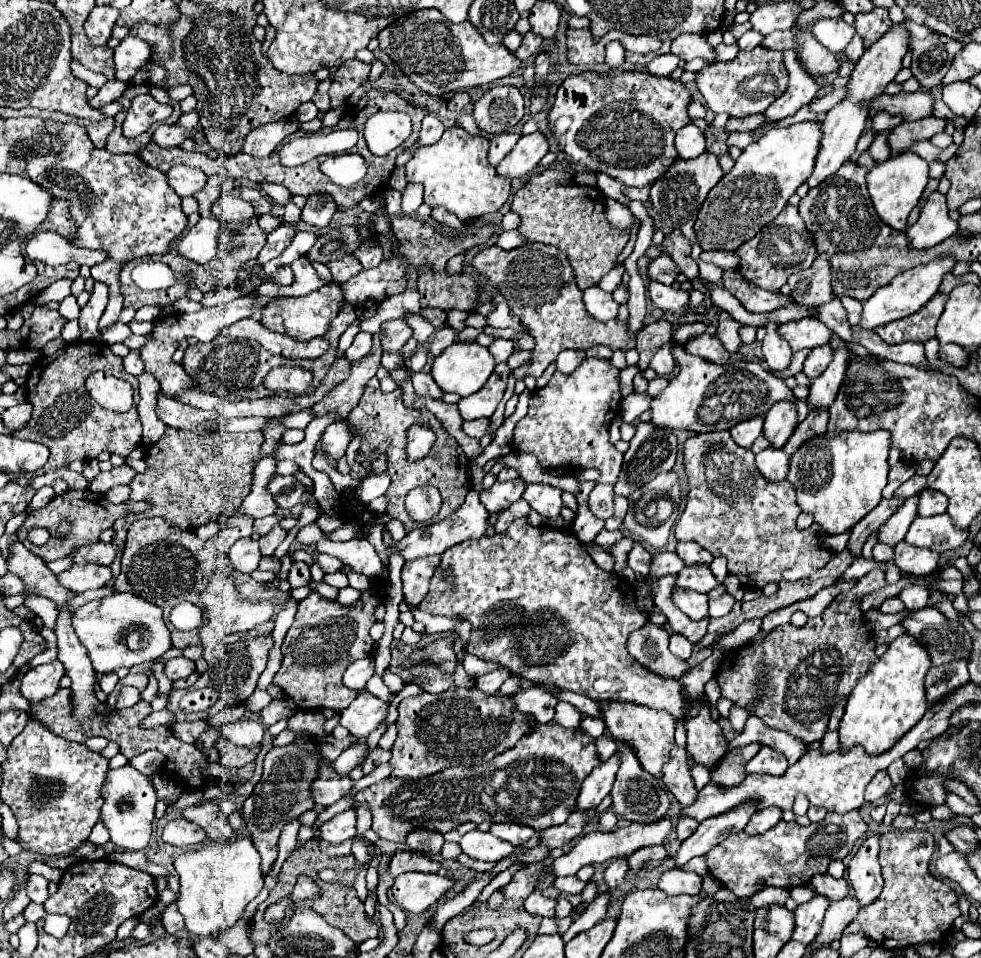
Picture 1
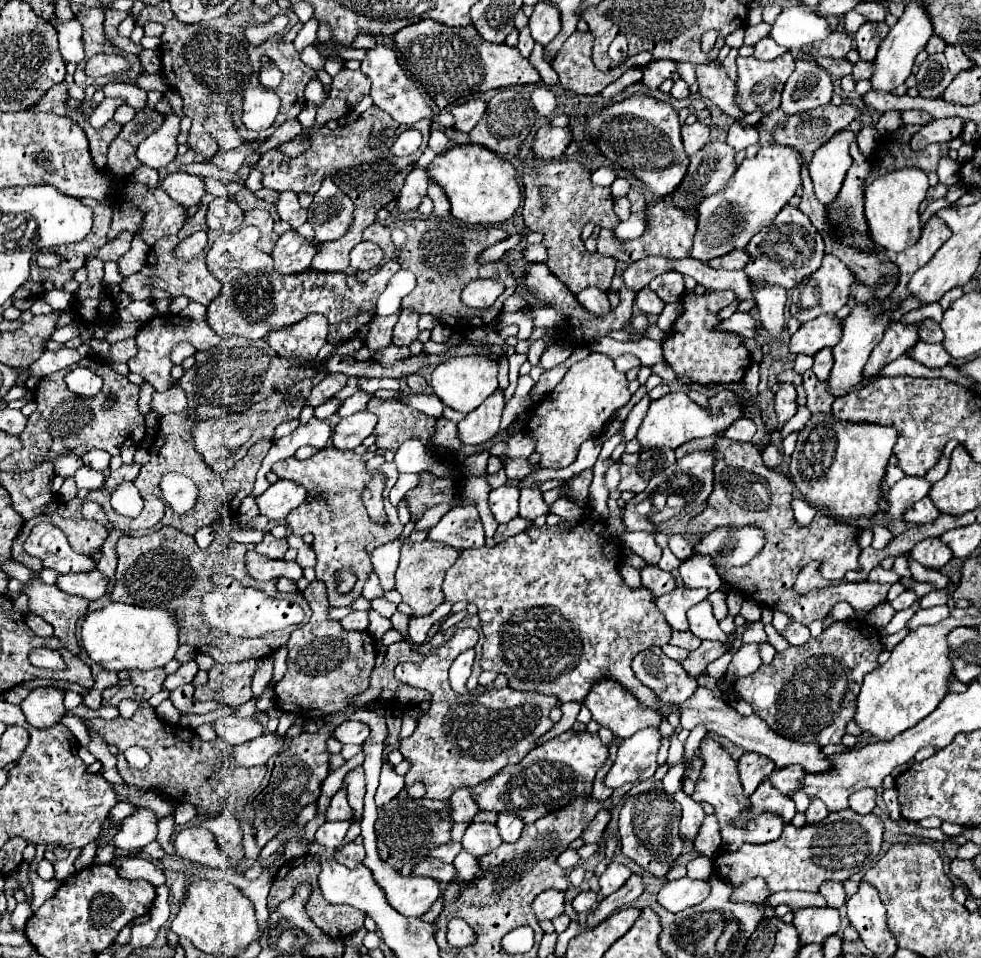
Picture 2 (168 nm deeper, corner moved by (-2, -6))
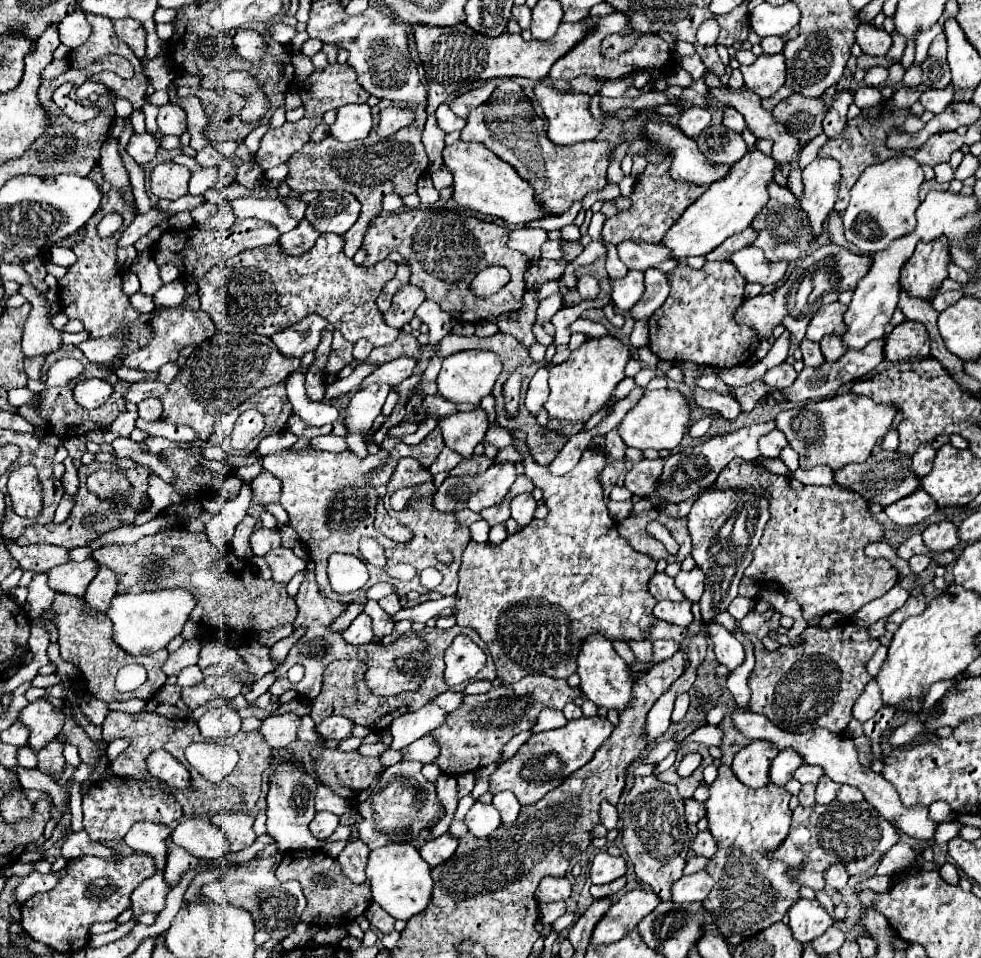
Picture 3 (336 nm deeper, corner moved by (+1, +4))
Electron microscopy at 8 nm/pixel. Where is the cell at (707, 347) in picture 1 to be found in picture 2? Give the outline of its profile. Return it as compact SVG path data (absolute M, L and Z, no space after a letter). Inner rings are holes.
M687 292L683 298L683 314L675 322L669 338L663 344L665 362L675 370L677 376L685 376L697 384L729 384L739 382L751 362L747 348L737 336L727 332L717 332L715 326L719 318L715 316L721 308L729 306L735 300L733 292L705 292L695 296Z

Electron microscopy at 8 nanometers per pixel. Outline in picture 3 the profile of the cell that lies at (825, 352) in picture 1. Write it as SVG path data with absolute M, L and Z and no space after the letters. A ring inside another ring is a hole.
M828 334L828 336L824 336L822 340L820 340L820 346L822 346L822 354L824 354L824 358L828 360L828 362L836 362L848 348L844 346L844 342L842 342L842 336L832 336L832 334Z

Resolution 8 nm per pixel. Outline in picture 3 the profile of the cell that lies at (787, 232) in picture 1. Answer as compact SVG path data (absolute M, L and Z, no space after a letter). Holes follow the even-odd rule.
M772 180L768 184L768 194L770 194L770 200L764 204L764 210L760 210L760 214L756 214L756 218L752 222L752 226L758 232L754 246L762 248L770 262L780 262L780 260L794 262L794 260L798 260L798 256L802 252L812 248L806 212L800 208L798 198L788 190L788 186L780 186Z

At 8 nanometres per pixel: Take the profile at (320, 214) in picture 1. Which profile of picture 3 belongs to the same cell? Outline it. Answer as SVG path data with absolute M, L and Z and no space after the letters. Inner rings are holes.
M320 192L306 210L306 220L320 232L346 234L360 214L360 202L348 192Z

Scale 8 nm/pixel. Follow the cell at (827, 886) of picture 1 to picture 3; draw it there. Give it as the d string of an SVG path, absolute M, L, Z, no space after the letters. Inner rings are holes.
M832 864L826 872L824 872L824 878L826 878L826 884L836 888L836 890L842 890L848 882L848 872L844 868L844 864Z

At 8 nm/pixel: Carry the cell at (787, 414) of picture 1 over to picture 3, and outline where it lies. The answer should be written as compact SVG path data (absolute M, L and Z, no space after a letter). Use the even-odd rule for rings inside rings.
M782 362L774 368L770 368L766 374L764 374L764 382L782 390L782 388L788 388L792 382L796 380L796 370L792 364L788 362Z

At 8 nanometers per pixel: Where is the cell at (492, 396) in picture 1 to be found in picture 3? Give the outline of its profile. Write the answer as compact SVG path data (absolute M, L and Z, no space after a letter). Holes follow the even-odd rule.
M476 408L474 412L456 412L452 416L440 418L438 426L442 428L444 444L462 458L470 458L474 454L474 448L484 440L488 420L486 412L482 408Z

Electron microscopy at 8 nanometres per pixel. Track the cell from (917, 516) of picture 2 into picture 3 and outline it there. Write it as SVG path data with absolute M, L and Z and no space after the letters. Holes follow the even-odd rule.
M918 488L914 494L886 506L884 512L898 526L912 526L932 516L936 508L936 502L932 502L932 498L922 488Z

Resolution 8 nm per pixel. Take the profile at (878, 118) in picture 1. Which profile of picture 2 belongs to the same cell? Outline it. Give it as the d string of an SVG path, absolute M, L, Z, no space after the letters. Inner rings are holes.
M905 110L901 112L901 124L907 126L907 124L927 124L931 122L933 116L929 116L927 112L921 112L921 110Z

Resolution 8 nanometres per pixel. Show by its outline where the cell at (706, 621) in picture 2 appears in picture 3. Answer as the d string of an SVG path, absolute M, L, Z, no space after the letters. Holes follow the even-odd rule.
M712 624L710 626L710 640L714 642L714 652L716 652L716 660L720 664L724 664L730 672L734 668L738 668L746 654L744 654L744 646L740 644L740 640L736 640L724 626L720 624Z

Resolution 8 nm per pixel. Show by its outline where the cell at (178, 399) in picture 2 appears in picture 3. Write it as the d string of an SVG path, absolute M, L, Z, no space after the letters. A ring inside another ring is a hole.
M140 380L140 382L130 384L130 388L124 394L124 400L132 402L132 404L140 404L142 400L152 398L152 396L160 398L166 390L168 390L168 386L158 380Z

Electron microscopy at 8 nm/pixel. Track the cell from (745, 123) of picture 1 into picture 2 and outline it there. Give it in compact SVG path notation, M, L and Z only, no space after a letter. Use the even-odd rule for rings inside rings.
M843 102L841 106L827 104L827 106L819 106L819 108L813 108L813 110L799 112L799 114L795 114L795 116L787 116L787 114L783 114L781 110L775 110L775 112L771 112L771 114L765 114L759 124L761 124L767 132L771 132L773 142L785 144L785 146L793 146L793 148L801 150L803 156L809 160L819 146L823 146L835 132L849 128L851 122L855 122L859 116L861 116L861 110L859 110L857 106Z

